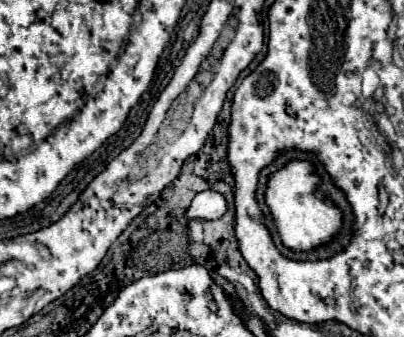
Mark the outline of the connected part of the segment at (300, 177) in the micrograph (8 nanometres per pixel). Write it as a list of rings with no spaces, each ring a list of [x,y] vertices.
[[[291,159],[269,175],[265,205],[271,211],[283,247],[291,251],[315,251],[341,235],[343,211],[329,197],[319,197],[315,193],[319,181],[321,177],[317,175],[313,161],[307,159]]]

